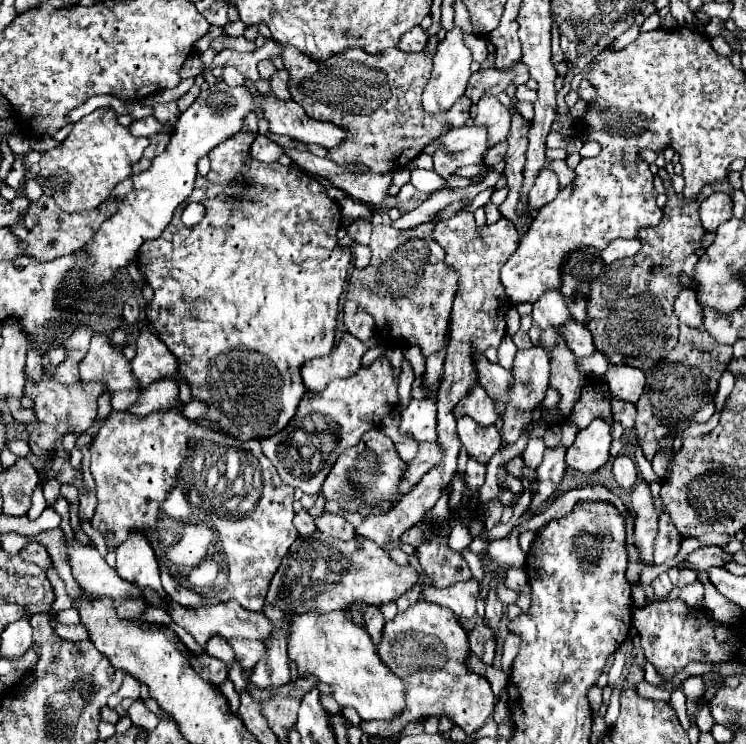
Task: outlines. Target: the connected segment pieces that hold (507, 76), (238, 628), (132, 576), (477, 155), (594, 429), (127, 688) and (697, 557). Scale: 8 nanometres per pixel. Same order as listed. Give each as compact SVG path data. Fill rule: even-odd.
M520 63L518 67L514 67L510 71L498 71L494 67L492 69L480 69L478 73L474 73L470 77L464 95L472 103L478 103L486 95L498 95L502 89L506 89L508 83L522 85L526 81L528 81L528 69L524 69L524 63Z
M162 597L162 603L168 607L168 613L170 613L172 621L178 627L186 629L202 649L206 647L206 643L212 637L222 637L222 639L244 637L244 639L256 639L256 641L268 639L268 619L262 613L254 613L254 611L248 611L248 609L240 607L240 603L234 601L234 599L226 601L226 603L218 603L218 605L192 605L192 607L184 607L184 605L174 603L168 597Z
M132 533L132 537L116 549L116 573L120 579L138 587L162 589L154 551L150 549L148 539L140 537L140 533Z
M458 127L450 129L436 149L434 171L440 177L450 177L462 165L478 165L482 163L482 155L486 151L486 133L484 127Z
M594 419L586 429L578 431L574 443L566 449L566 465L582 473L594 473L610 459L610 443L610 425Z
M126 675L124 677L124 683L122 683L122 687L120 687L120 691L110 699L110 701L114 701L114 705L120 701L120 699L140 699L140 681L136 681L132 675Z
M712 545L712 547L700 547L700 549L692 551L692 553L684 559L686 565L690 565L690 567L694 567L694 569L698 569L698 571L710 569L712 565L722 567L724 561L730 561L730 555L724 553L724 551L722 551L720 547L716 547L716 545Z

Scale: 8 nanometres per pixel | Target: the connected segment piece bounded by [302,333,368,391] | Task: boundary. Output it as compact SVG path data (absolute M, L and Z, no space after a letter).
M350 333L334 347L328 357L316 357L304 363L302 379L310 391L320 391L330 379L352 377L362 367L362 355L368 347Z

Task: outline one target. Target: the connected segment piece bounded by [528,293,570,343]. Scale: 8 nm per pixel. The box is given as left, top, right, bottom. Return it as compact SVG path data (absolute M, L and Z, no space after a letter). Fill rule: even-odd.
M546 293L544 297L540 297L540 301L534 303L532 317L534 317L534 323L528 331L528 335L536 343L544 329L564 325L570 319L570 311L560 293Z

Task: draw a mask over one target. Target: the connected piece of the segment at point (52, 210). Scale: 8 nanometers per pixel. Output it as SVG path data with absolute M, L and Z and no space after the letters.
M130 179L122 181L120 185L116 185L116 189L112 191L112 195L118 195L110 201L106 201L104 205L96 207L92 213L64 213L52 197L48 195L42 195L38 201L30 201L26 213L22 215L20 223L12 225L10 231L22 239L26 243L26 255L44 263L44 261L52 261L54 257L60 257L60 255L70 255L70 253L76 253L80 251L96 233L96 229L100 229L104 217L110 217L114 211L116 211L116 205L118 205L118 199L120 195L126 195L128 191L132 191L132 183Z

